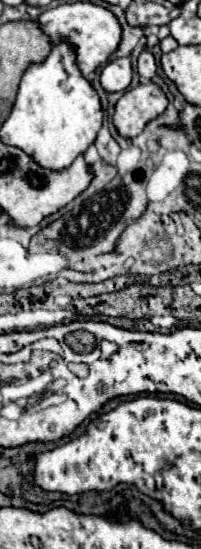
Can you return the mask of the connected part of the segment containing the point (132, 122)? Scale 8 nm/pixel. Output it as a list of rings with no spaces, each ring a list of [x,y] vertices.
[[[139,84],[127,90],[115,104],[113,124],[123,138],[135,138],[143,126],[163,114],[167,108],[167,98],[157,84]]]

